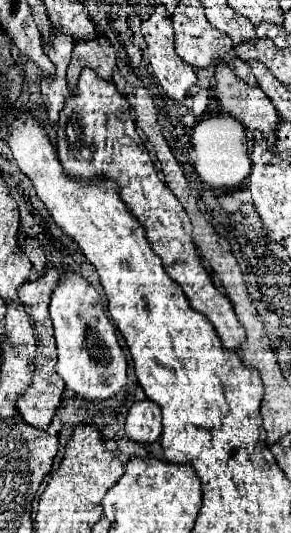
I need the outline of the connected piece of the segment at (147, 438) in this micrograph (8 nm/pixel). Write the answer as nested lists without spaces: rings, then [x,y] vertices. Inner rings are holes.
[[[144,399],[140,403],[134,403],[128,411],[126,417],[126,437],[136,441],[136,443],[154,443],[160,437],[162,429],[162,417],[160,417],[160,407],[150,401]]]

